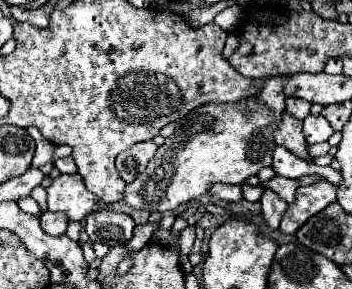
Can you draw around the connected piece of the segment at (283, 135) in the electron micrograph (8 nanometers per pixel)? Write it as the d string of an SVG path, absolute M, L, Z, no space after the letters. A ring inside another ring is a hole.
M288 113L282 115L282 123L276 129L274 139L278 145L286 147L288 151L298 155L300 159L308 159L308 145L306 145L306 139L302 135L302 121L288 117Z

